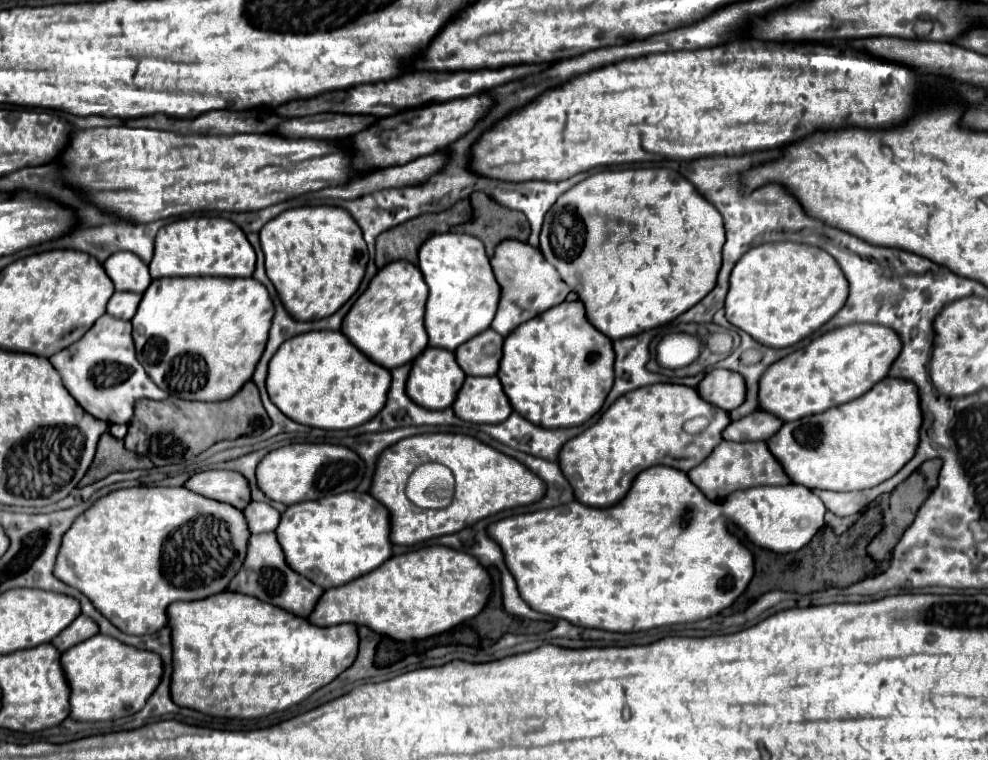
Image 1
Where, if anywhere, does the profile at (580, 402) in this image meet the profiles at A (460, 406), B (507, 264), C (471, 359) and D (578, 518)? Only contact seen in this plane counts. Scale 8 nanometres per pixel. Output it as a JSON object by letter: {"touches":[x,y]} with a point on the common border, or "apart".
{"A":{"touches":[505,391]},"B":{"touches":[533,317]},"C":{"touches":[502,355]},"D":"apart"}

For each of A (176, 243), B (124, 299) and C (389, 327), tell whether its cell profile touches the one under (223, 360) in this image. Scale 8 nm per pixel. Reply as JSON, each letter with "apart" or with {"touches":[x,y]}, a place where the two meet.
{"A":{"touches":[203,275]},"B":{"touches":[137,307]},"C":"apart"}

